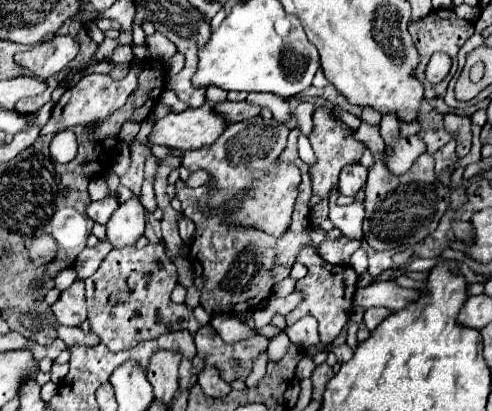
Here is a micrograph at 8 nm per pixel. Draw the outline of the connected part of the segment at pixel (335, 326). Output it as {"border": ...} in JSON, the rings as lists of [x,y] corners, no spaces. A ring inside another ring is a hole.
{"border":[[[324,262],[324,266],[308,266],[306,278],[298,280],[298,284],[296,284],[296,290],[304,292],[304,302],[300,302],[300,306],[286,316],[286,324],[292,326],[302,316],[314,316],[318,320],[320,340],[324,344],[334,342],[334,338],[340,334],[340,330],[344,328],[344,324],[348,322],[348,318],[352,314],[352,298],[356,292],[356,282],[358,282],[358,276],[348,266],[334,266],[328,262]]]}

